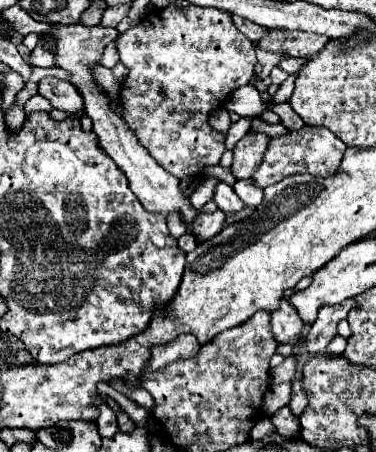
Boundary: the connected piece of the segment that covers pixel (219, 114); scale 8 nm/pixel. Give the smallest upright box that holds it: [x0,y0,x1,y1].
[209,108,231,132]

